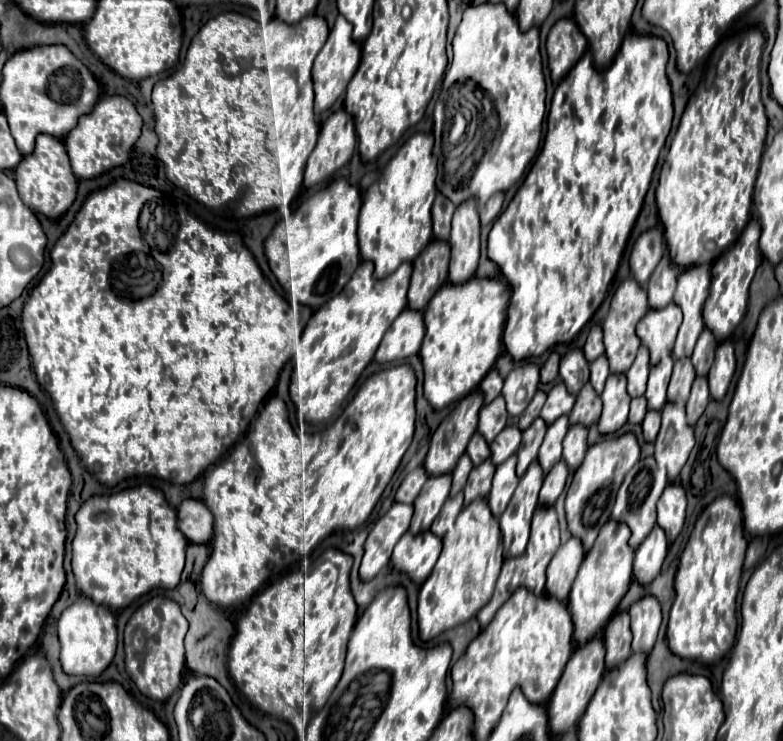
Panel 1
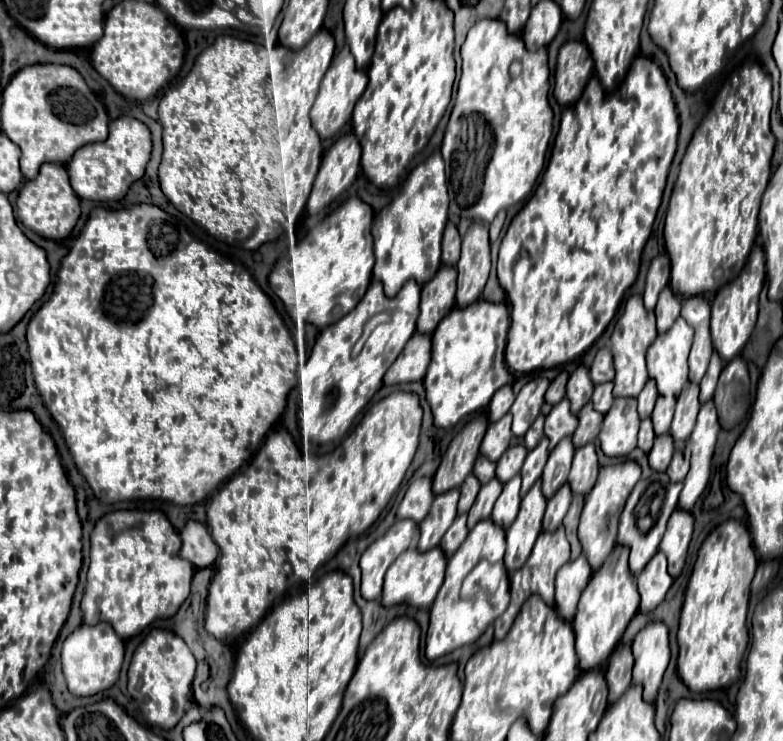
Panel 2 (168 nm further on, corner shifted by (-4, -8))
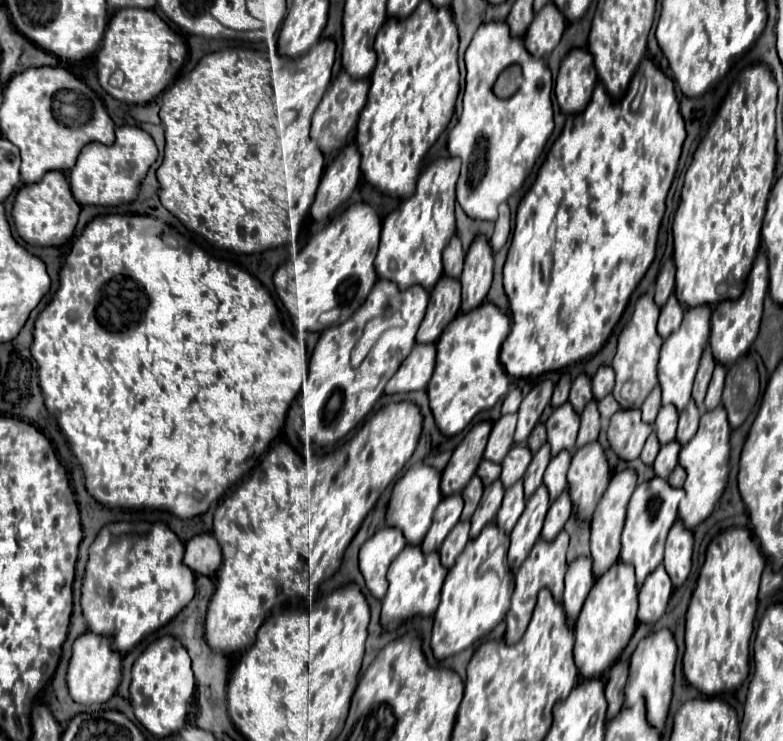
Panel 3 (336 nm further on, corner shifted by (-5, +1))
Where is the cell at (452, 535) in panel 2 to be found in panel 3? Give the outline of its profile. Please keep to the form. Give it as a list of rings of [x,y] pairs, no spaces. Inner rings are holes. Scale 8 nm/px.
[[[464,520],[464,522],[458,522],[454,528],[452,528],[452,534],[448,534],[448,538],[444,540],[442,548],[440,548],[440,556],[442,556],[442,564],[446,568],[450,568],[456,560],[456,556],[464,550],[466,542],[470,540],[468,536],[470,532],[470,522]]]

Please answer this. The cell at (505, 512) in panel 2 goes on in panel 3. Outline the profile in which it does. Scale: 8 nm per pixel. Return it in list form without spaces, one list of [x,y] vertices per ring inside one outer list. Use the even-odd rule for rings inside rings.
[[[516,482],[514,486],[506,488],[506,494],[504,494],[504,502],[500,506],[500,514],[496,514],[496,524],[506,532],[510,534],[516,520],[520,518],[522,510],[524,510],[524,492],[522,492],[522,482]]]

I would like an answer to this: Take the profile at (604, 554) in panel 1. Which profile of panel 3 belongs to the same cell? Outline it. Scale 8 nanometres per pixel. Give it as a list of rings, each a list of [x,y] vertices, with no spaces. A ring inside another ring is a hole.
[[[616,562],[608,572],[596,578],[582,612],[576,620],[576,646],[574,660],[582,678],[600,678],[618,660],[620,652],[626,648],[630,636],[636,628],[636,608],[638,608],[638,586],[634,580],[634,568],[624,562]]]

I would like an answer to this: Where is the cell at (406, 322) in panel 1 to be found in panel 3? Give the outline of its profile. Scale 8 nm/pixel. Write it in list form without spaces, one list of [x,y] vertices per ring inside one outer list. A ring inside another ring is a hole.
[[[414,344],[408,358],[404,358],[396,374],[388,380],[386,392],[394,394],[426,388],[434,370],[434,362],[436,362],[436,346]]]

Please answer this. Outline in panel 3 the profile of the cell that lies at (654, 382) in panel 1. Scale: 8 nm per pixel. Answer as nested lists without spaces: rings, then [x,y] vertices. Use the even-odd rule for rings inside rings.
[[[662,406],[656,418],[656,432],[660,444],[666,444],[676,438],[676,426],[678,426],[678,410],[676,406]]]

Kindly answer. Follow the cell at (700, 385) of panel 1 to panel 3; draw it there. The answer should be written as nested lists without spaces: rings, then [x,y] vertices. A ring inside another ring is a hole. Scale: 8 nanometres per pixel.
[[[716,406],[716,410],[708,410],[700,416],[698,432],[680,450],[680,466],[684,466],[688,476],[684,482],[686,498],[682,500],[678,514],[684,526],[690,530],[694,530],[702,520],[710,516],[714,504],[724,492],[724,486],[728,480],[728,450],[730,450],[728,436],[730,436],[730,426],[726,420],[726,410],[722,406]]]

